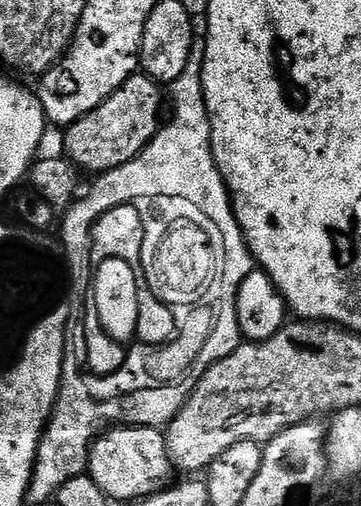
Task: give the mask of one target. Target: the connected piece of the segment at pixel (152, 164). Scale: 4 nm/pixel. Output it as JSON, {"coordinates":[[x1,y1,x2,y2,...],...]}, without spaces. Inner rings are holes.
{"coordinates":[[195,41,190,49,188,66,184,74,174,81,174,117,170,125,159,127,157,134,150,139,150,145,134,160,124,166,101,173,92,187,87,189,88,208,101,210,104,214,114,207,142,202,145,195,165,193,169,196,189,197,198,204,196,194,212,194,208,190,223,192,226,181,210,153,210,113,206,111,202,93,203,54,206,52,205,41]]}

